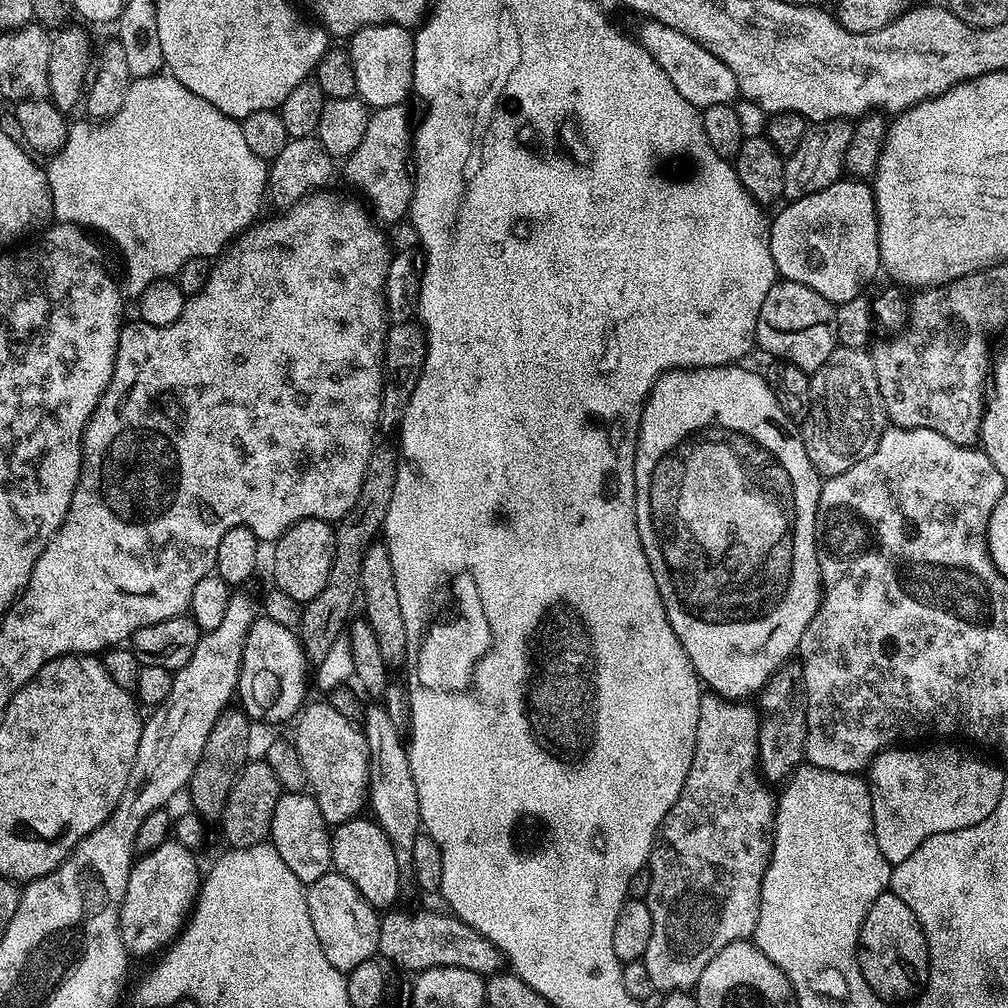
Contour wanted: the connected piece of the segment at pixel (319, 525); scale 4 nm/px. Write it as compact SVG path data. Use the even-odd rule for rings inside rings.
M303 520L287 528L276 546L272 576L275 587L302 605L318 598L322 586L326 586L326 578L330 578L330 562L334 562L336 533L333 525L326 520Z

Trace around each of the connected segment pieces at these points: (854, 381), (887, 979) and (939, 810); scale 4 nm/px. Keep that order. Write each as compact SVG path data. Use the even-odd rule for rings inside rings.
M838 346L832 351L832 357L817 372L811 373L810 398L812 402L808 406L808 414L802 421L802 435L806 454L810 454L810 462L814 462L821 477L842 474L842 470L850 470L850 466L862 462L862 458L870 458L870 454L878 450L880 435L884 433L889 419L882 390L878 386L871 351Z
M889 890L883 892L870 906L860 931L860 973L866 978L873 997L892 1004L915 1001L928 985L928 943L916 912L910 910L908 901Z
M893 746L879 752L873 758L870 767L866 772L868 789L872 795L872 817L874 818L874 838L878 838L878 850L882 850L882 858L886 858L886 862L890 865L898 865L906 862L906 858L910 858L910 854L914 854L914 850L918 850L918 846L922 846L922 842L926 842L926 838L930 838L934 834L946 834L950 830L962 830L966 826L978 826L978 822L982 822L986 818L990 818L990 814L994 814L994 810L998 806L998 798L1002 798L1002 786L1006 783L1004 772L996 764L991 764L988 760L979 760L976 756L971 756L968 752L963 752L960 748L924 748L928 746Z

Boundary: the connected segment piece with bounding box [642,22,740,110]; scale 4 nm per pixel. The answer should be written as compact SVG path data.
M648 22L645 25L644 36L642 35L645 47L652 53L658 66L662 66L662 70L666 70L670 82L674 82L674 86L678 86L678 94L682 94L682 98L686 98L686 102L703 110L715 104L732 104L737 99L740 86L734 78L730 66L726 66L726 62L714 58L714 54L710 54L710 50L706 50L698 42L694 42L694 38L690 38L670 26L655 22Z

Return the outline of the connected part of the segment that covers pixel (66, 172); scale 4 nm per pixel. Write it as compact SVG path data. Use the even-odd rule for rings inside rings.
M171 74L135 77L130 90L126 90L126 102L122 102L122 110L118 110L118 114L103 122L83 119L77 124L76 121L69 123L68 137L62 150L58 150L46 164L48 185L52 195L52 214L57 221L66 224L83 226L88 230L97 228L98 231L105 232L116 243L117 250L124 255L122 288L127 295L129 292L132 298L139 298L146 290L146 286L150 286L156 280L175 277L176 273L182 270L182 266L186 266L186 262L190 262L190 258L219 257L240 233L257 223L258 217L261 215L261 213L259 214L260 207L266 204L269 165L262 158L258 158L258 154L254 154L254 150L250 150L250 146L242 134L241 121L222 114L222 110L218 110L218 106L210 106L210 102L206 102L206 98L198 98L198 94L194 94L194 90L186 90L186 86L182 86L182 82L175 80Z

